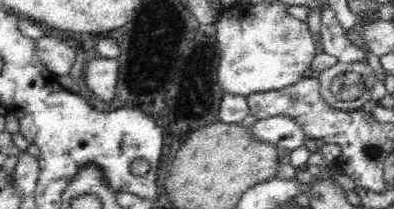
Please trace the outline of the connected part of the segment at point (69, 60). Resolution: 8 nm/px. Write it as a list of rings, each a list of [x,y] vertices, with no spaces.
[[[47,35],[39,37],[35,39],[32,49],[35,50],[36,57],[44,69],[53,72],[57,77],[69,73],[77,59],[76,49],[57,37]]]

